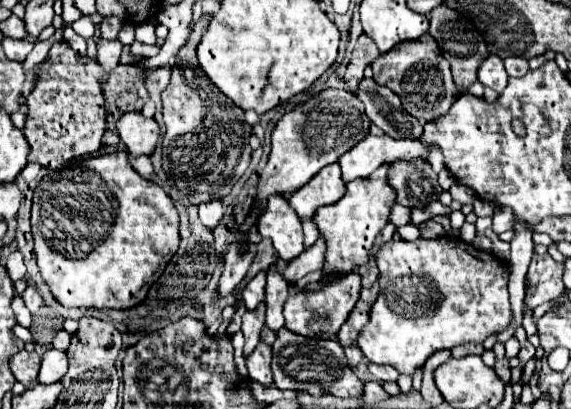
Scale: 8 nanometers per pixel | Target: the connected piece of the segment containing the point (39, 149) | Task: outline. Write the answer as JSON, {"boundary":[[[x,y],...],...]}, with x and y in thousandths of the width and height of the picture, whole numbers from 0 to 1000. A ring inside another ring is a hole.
{"boundary":[[[93,142],[75,152],[68,171],[65,210],[47,235],[51,274],[40,318],[54,357],[51,396],[65,396],[86,416],[103,416],[135,381],[170,377],[184,323],[184,240],[177,220],[184,171],[170,152],[124,156]]]}

